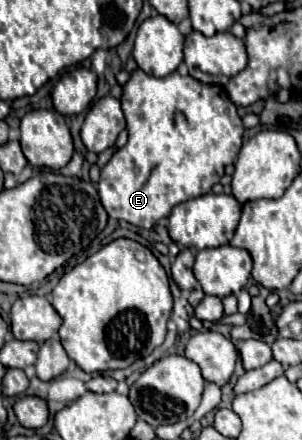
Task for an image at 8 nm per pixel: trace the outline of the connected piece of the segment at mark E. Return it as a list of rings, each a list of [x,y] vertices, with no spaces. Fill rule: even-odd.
[[[136,70],[124,84],[120,102],[128,122],[128,142],[102,168],[98,182],[100,202],[110,218],[126,220],[138,228],[150,228],[160,218],[166,218],[176,204],[208,194],[224,176],[224,168],[236,160],[236,154],[242,146],[244,128],[240,116],[236,114],[236,106],[230,102],[222,86],[200,84],[192,76],[180,76],[178,72],[166,78],[156,78]],[[176,112],[182,112],[186,118],[184,126],[180,128],[174,124]]]

